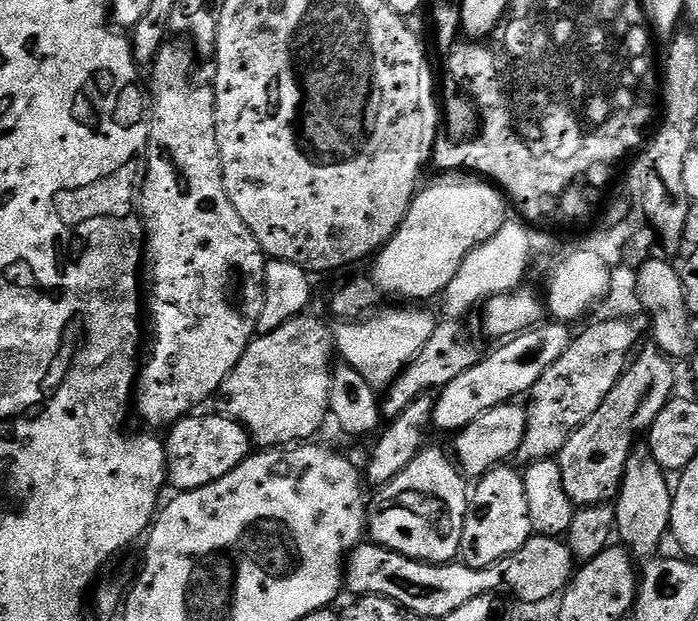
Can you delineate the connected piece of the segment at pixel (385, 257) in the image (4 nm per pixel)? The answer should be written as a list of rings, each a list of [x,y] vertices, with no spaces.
[[[480,178],[460,180],[457,184],[432,184],[428,189],[417,191],[408,208],[406,218],[401,222],[400,228],[392,235],[388,243],[375,253],[372,264],[372,280],[352,280],[344,284],[332,296],[332,312],[336,318],[343,318],[351,322],[363,317],[369,311],[368,307],[379,298],[383,292],[397,292],[400,296],[409,296],[412,302],[435,301],[449,286],[451,279],[462,266],[463,259],[479,244],[494,237],[498,230],[509,219],[509,201],[503,192],[491,182]]]

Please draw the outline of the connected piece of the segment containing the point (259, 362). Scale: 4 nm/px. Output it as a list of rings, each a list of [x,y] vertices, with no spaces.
[[[309,314],[290,318],[276,330],[257,335],[246,346],[246,354],[238,358],[238,366],[230,370],[219,395],[224,396],[223,411],[238,424],[248,429],[253,441],[265,449],[277,446],[291,446],[297,442],[308,442],[330,416],[330,386],[334,367],[334,341],[329,325],[315,320]]]

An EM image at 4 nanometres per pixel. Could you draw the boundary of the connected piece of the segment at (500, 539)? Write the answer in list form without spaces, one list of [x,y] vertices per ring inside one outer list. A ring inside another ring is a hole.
[[[512,466],[491,468],[484,476],[475,481],[474,487],[471,489],[468,513],[462,526],[462,542],[458,557],[461,564],[471,568],[494,566],[494,562],[502,562],[502,558],[522,550],[522,546],[526,546],[528,539],[534,535],[530,522],[530,509],[526,506],[526,486],[523,475],[508,467]]]

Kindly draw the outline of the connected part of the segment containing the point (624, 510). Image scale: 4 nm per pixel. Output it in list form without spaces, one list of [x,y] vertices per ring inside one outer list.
[[[647,450],[633,451],[624,467],[624,479],[620,482],[620,491],[614,500],[616,509],[616,532],[622,539],[623,547],[631,550],[637,557],[648,556],[652,548],[660,544],[663,536],[667,537],[672,522],[672,494],[670,480],[664,469],[654,462]]]

